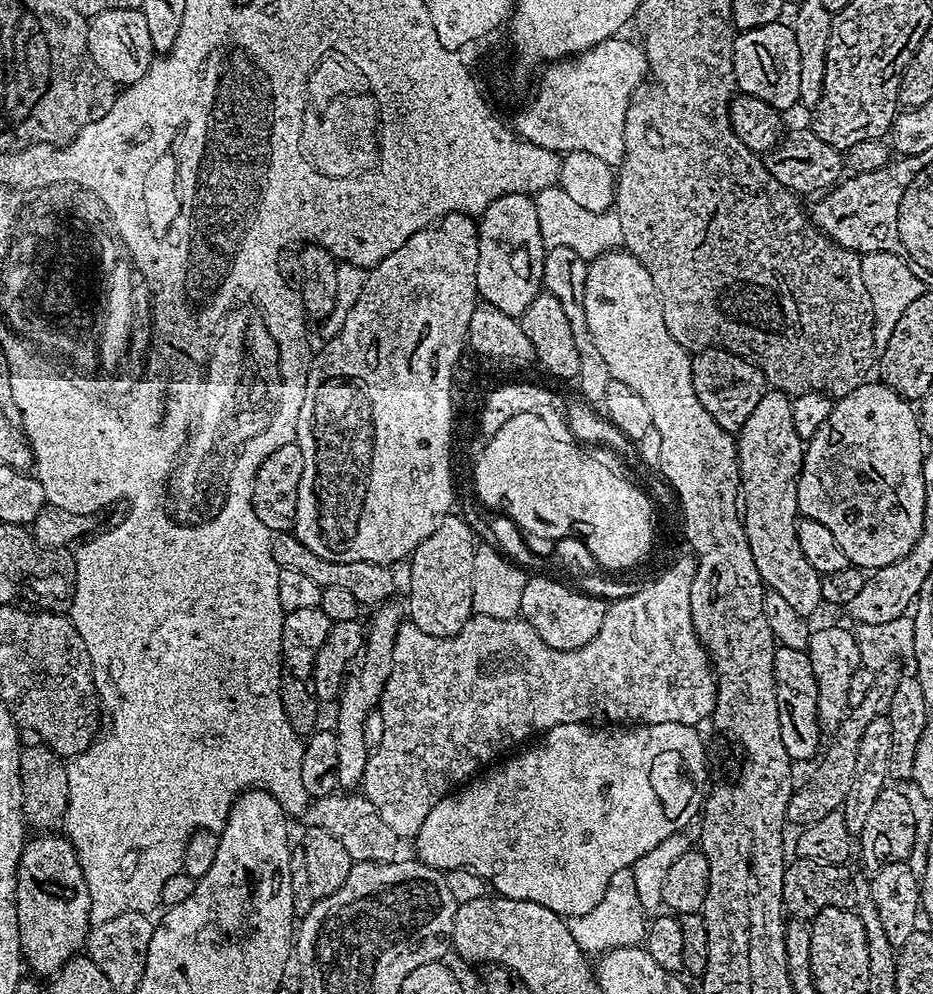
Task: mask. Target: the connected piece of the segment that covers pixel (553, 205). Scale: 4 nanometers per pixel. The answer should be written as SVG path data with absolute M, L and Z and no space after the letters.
M559 186L535 193L534 199L538 210L538 227L542 229L545 249L570 246L570 250L578 250L584 260L591 262L603 252L611 252L623 245L622 222L618 222L618 214L614 210L586 210L583 206L576 205Z

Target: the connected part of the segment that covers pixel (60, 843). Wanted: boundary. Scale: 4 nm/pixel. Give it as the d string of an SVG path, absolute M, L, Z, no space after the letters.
M36 834L33 840L31 837L18 860L17 916L21 954L37 977L55 976L67 960L85 947L91 905L78 854L67 835Z

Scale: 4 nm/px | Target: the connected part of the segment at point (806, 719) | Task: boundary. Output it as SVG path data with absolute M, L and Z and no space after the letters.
M777 647L774 654L774 682L778 698L778 726L782 726L782 746L786 746L786 754L790 754L793 762L808 760L812 755L815 757L822 748L822 725L818 710L818 686L807 651Z

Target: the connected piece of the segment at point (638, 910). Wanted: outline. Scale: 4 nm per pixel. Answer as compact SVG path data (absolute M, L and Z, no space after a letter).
M631 868L618 870L618 874L610 878L610 886L606 886L602 902L594 906L590 914L567 917L567 922L570 934L574 934L574 942L578 942L585 954L603 954L622 946L639 945L646 931L646 913L644 904L638 902L638 889Z

